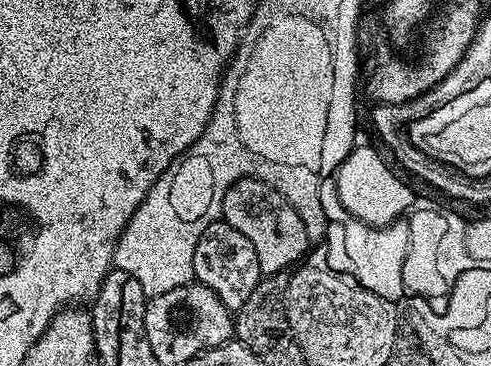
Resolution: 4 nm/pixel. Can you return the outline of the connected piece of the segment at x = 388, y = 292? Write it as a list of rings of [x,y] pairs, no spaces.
[[[342,216],[336,226],[342,229],[342,250],[350,261],[349,269],[358,283],[368,292],[376,292],[389,302],[398,302],[404,294],[404,272],[406,271],[406,252],[408,249],[408,229],[405,221],[399,220],[384,226],[368,226],[358,218]]]

